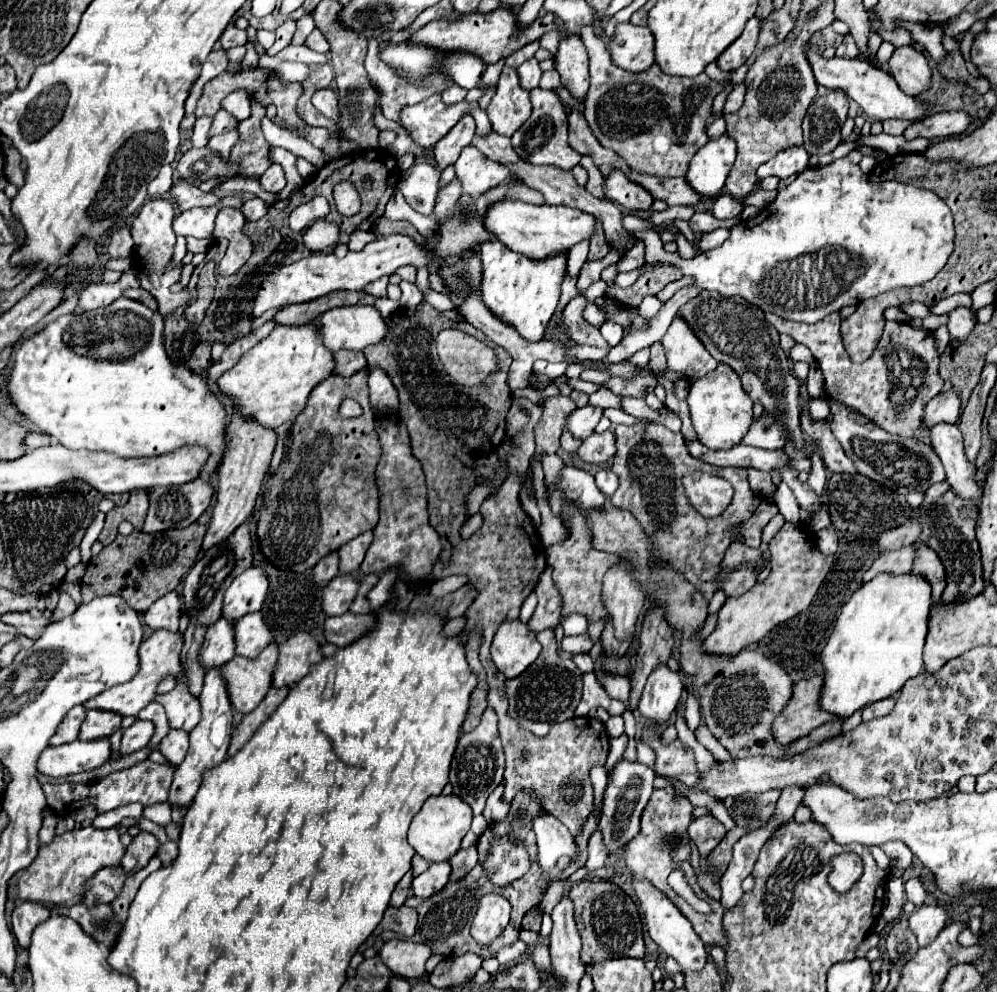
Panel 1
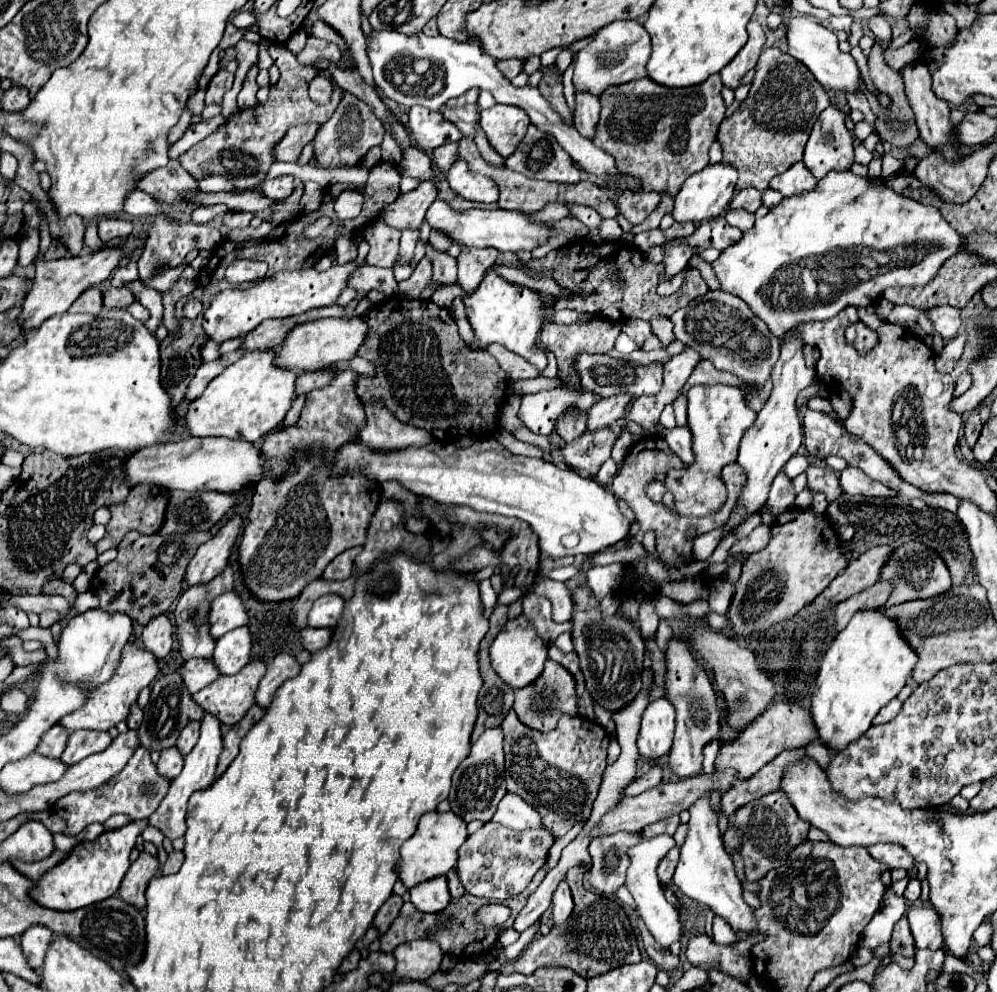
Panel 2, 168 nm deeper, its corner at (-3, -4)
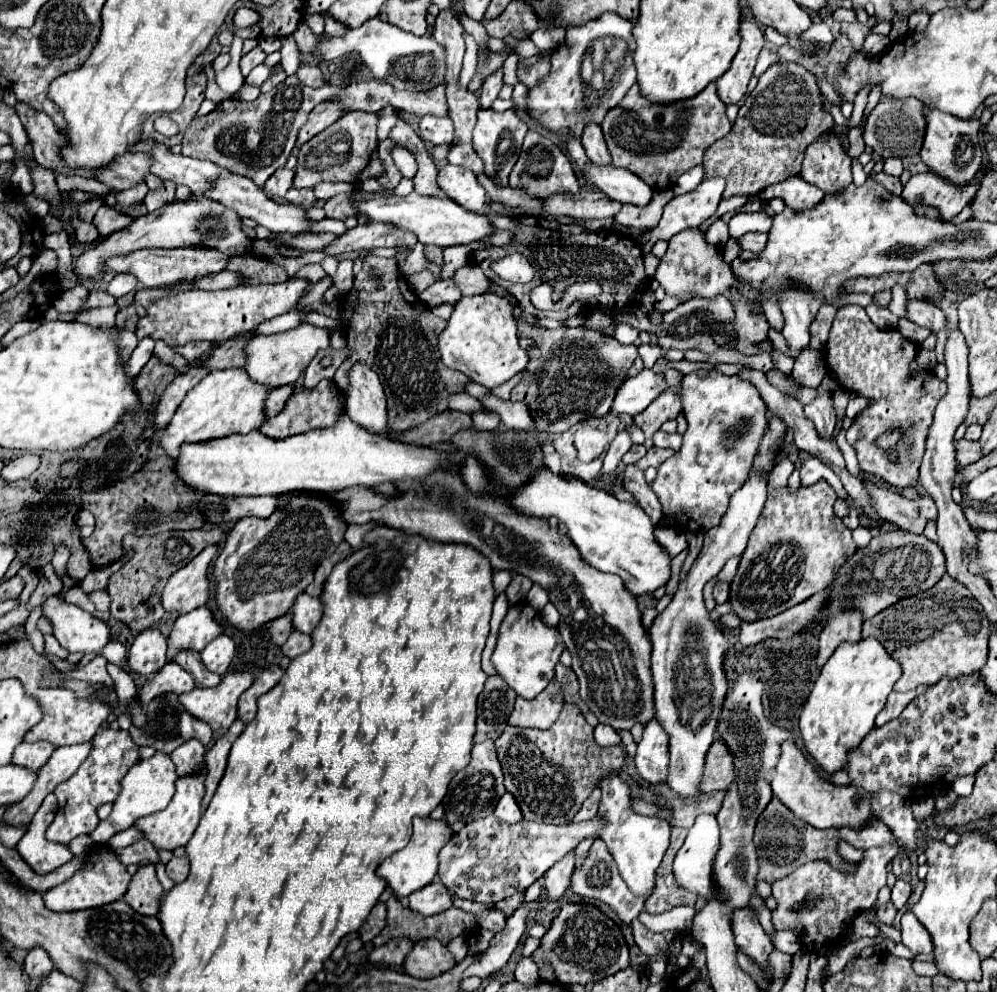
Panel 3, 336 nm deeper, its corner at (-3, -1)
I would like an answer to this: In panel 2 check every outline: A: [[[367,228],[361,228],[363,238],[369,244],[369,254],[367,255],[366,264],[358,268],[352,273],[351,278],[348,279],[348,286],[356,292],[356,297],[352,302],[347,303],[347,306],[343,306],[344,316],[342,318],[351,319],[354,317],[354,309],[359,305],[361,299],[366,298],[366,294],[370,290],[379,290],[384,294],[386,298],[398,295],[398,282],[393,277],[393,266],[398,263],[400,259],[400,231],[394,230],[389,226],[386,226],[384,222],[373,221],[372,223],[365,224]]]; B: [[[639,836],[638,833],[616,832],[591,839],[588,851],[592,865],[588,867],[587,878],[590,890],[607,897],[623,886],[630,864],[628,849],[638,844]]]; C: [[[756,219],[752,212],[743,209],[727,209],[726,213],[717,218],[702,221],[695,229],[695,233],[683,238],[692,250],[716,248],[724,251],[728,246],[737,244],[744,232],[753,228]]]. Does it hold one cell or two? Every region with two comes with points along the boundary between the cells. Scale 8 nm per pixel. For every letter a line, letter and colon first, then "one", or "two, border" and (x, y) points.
A: two, border (366, 264), (379, 267), (392, 268)
B: one
C: two, border (723, 214), (723, 218), (727, 222), (743, 232)

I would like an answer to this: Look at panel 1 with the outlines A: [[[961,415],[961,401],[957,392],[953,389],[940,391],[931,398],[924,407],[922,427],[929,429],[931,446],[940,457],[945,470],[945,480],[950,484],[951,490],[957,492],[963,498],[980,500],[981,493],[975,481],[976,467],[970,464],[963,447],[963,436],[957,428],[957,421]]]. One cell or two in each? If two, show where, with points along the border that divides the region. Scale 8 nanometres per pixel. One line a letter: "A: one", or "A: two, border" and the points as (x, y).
A: two, border (956, 423), (939, 422), (934, 423), (928, 428)

